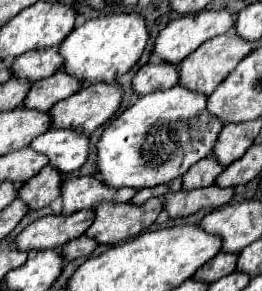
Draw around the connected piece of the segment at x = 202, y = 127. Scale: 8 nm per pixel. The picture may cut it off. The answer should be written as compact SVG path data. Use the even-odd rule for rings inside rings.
M175 85L167 91L155 91L145 97L141 97L135 105L125 109L119 119L113 119L107 123L103 137L97 145L97 167L101 173L101 179L109 183L111 187L155 187L159 183L169 183L175 177L181 177L191 165L201 161L203 157L209 157L213 153L213 147L217 143L217 137L223 129L223 121L217 119L207 111L207 95L191 91L187 87ZM195 125L195 133L191 133L189 127Z

